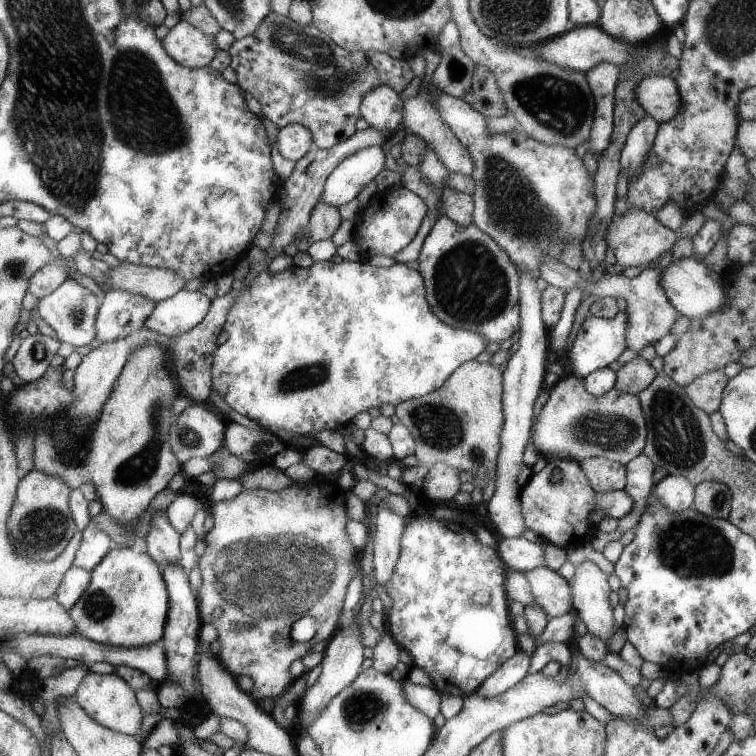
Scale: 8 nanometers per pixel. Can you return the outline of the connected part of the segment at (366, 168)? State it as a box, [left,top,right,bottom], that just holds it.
[320,145,386,208]

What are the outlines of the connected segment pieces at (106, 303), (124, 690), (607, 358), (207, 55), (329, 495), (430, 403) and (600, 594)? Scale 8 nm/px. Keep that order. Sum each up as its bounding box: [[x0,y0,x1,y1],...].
[[97,290,156,340],[73,672,144,737],[563,308,629,380],[162,20,216,69],[196,480,356,700],[396,361,505,502],[570,560,616,646]]

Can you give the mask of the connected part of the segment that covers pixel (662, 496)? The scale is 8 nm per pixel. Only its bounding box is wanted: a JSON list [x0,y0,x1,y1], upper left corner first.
[654,475,695,512]

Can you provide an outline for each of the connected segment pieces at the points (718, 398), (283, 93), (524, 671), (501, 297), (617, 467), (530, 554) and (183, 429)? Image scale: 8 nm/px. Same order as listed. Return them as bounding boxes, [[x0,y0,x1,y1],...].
[[685,369,729,414],[229,12,415,149],[476,650,532,700],[418,214,521,343],[580,457,627,492],[498,538,546,573],[169,402,225,464]]

